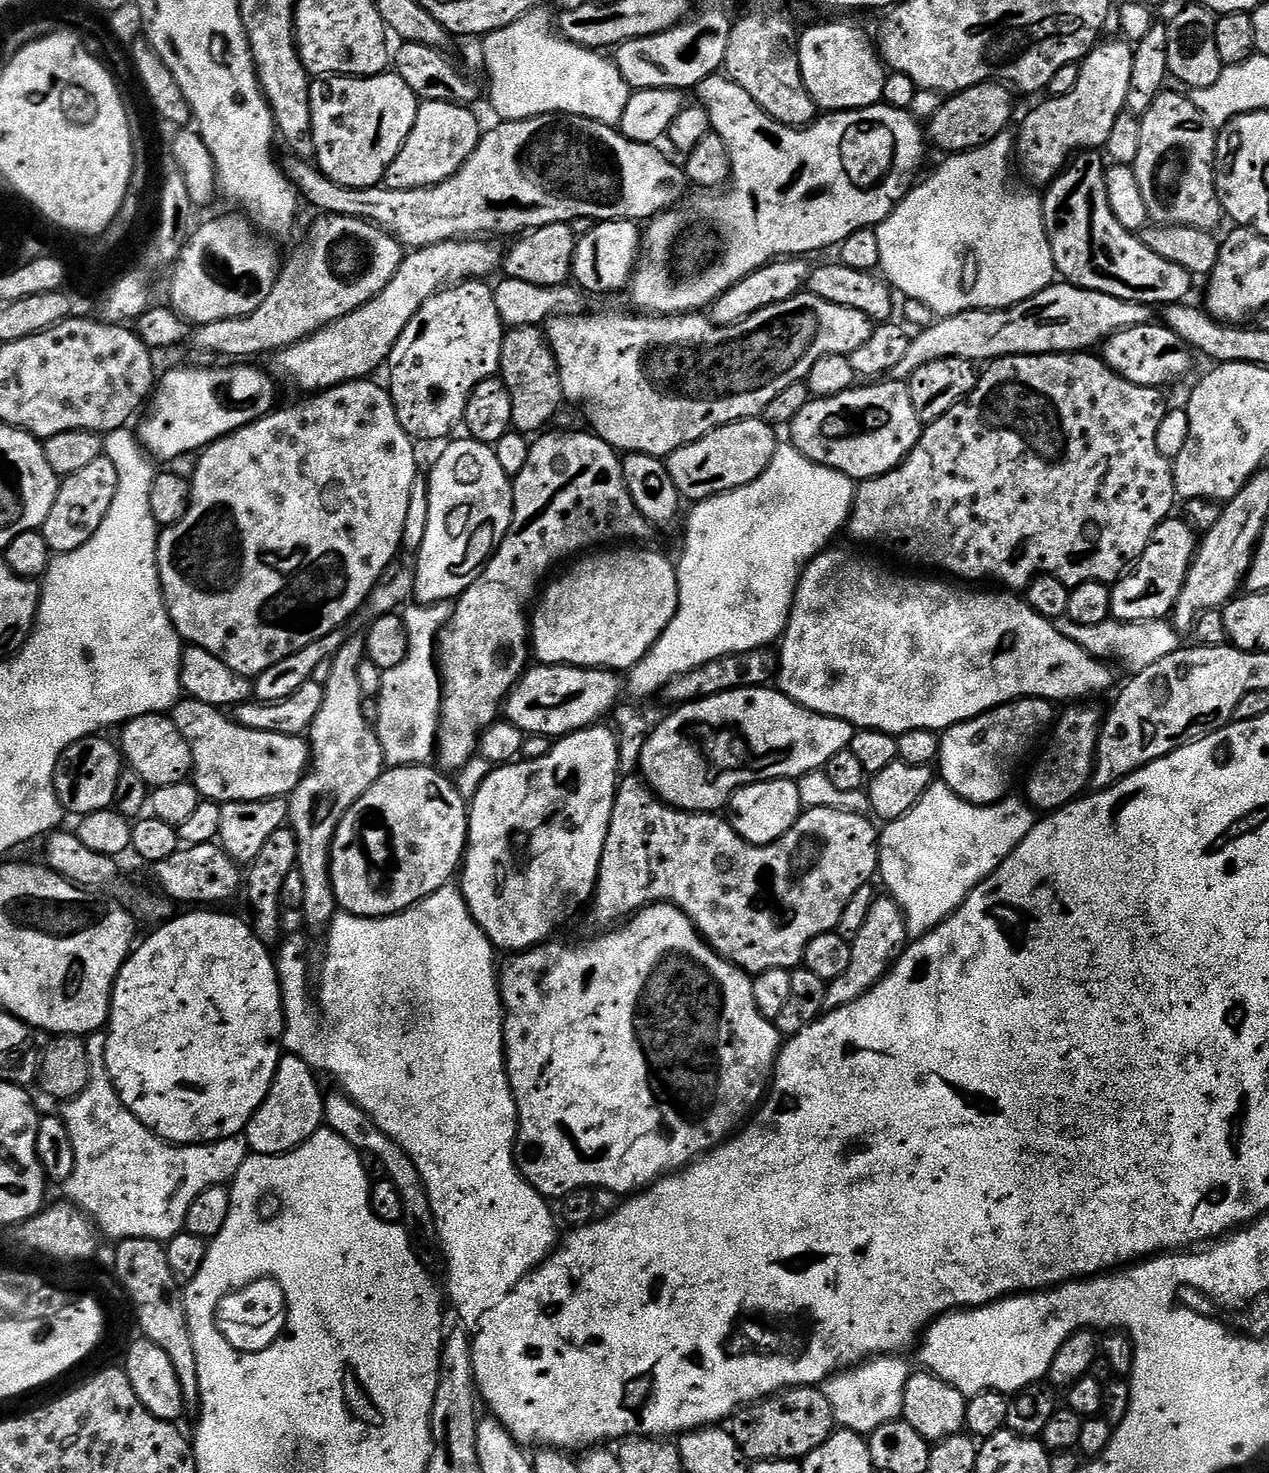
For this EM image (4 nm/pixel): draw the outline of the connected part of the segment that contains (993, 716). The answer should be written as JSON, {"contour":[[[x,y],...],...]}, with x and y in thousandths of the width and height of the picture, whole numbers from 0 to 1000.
{"contour":[[[798,477],[797,478],[790,478],[789,481],[784,481],[774,486],[768,486],[766,489],[762,489],[757,492],[753,492],[750,494],[745,494],[741,501],[741,512],[739,514],[739,527],[743,532],[746,534],[752,539],[755,539],[759,543],[764,544],[765,546],[787,546],[789,543],[795,540],[794,532],[797,530],[797,521],[801,519],[801,513],[804,511],[804,507],[812,501],[816,497],[825,498],[831,492],[831,483],[829,486],[830,479],[826,477]]]}

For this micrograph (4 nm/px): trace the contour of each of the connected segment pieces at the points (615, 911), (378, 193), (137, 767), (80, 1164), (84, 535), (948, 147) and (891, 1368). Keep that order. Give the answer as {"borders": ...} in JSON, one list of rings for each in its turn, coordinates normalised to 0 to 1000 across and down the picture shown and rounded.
{"borders":[[[[493,526],[488,530],[485,536],[485,544],[481,555],[481,563],[478,569],[478,574],[474,577],[473,593],[470,597],[470,604],[465,612],[467,625],[473,629],[473,631],[479,631],[494,625],[496,623],[504,619],[504,617],[510,616],[511,614],[530,613],[545,623],[548,631],[552,632],[552,635],[555,636],[555,639],[570,652],[574,652],[576,654],[580,654],[590,661],[598,661],[611,657],[626,659],[634,654],[635,642],[638,642],[638,640],[641,640],[641,637],[645,637],[645,634],[660,632],[662,629],[664,618],[667,618],[670,610],[673,610],[673,607],[676,607],[676,604],[679,604],[679,601],[687,600],[691,594],[693,588],[692,562],[690,562],[691,560],[683,553],[676,551],[665,551],[662,549],[638,549],[631,551],[626,561],[616,570],[611,570],[608,573],[592,573],[586,570],[578,563],[577,560],[570,553],[559,551],[537,551],[536,549],[524,546],[504,526],[501,526],[502,527],[494,527]]],[[[436,77],[433,79],[418,79],[418,80],[414,80],[414,81],[399,81],[394,84],[392,84],[392,87],[388,87],[381,90],[378,93],[378,98],[374,102],[374,105],[370,105],[370,107],[365,111],[362,115],[361,115],[357,119],[355,121],[351,121],[351,124],[348,124],[348,125],[343,125],[340,128],[327,128],[326,129],[310,129],[310,128],[307,128],[305,126],[297,126],[296,128],[273,128],[273,126],[270,126],[269,125],[264,125],[263,123],[259,121],[259,119],[255,119],[255,117],[252,116],[251,113],[248,111],[237,109],[236,106],[232,106],[229,105],[225,105],[225,109],[222,109],[222,113],[224,115],[224,119],[227,120],[227,123],[235,128],[236,132],[238,134],[239,138],[240,136],[243,138],[247,138],[247,141],[250,141],[250,145],[252,145],[258,145],[260,147],[275,147],[276,148],[285,148],[286,149],[292,150],[292,152],[296,152],[298,154],[302,155],[303,157],[307,158],[307,160],[311,162],[315,166],[318,166],[319,169],[322,170],[327,170],[329,168],[335,168],[336,167],[339,167],[340,166],[344,166],[345,164],[351,164],[352,163],[365,163],[366,162],[381,162],[384,161],[385,159],[384,158],[388,158],[391,160],[403,160],[406,161],[407,159],[413,159],[415,158],[417,156],[420,155],[426,155],[427,153],[433,153],[434,152],[449,152],[452,148],[458,148],[458,147],[464,147],[468,148],[470,151],[474,149],[500,149],[502,151],[510,151],[514,149],[515,147],[521,145],[526,144],[527,141],[530,141],[540,132],[539,128],[541,128],[541,120],[539,119],[538,113],[535,111],[529,111],[528,109],[526,109],[525,107],[522,106],[522,104],[517,101],[518,98],[516,97],[513,98],[507,98],[505,95],[497,95],[496,94],[493,94],[491,91],[489,91],[483,85],[481,84],[475,84],[474,83],[471,83],[470,81],[463,81],[460,79],[445,79],[444,77]]],[[[117,485],[102,489],[93,502],[100,521],[108,524],[120,535],[143,532],[149,529],[151,523],[151,510],[147,506],[147,501],[140,498],[140,493],[129,485]]],[[[81,700],[73,701],[68,706],[69,710],[69,718],[71,718],[71,726],[72,731],[68,737],[68,740],[65,740],[65,743],[61,743],[58,747],[50,747],[49,760],[52,767],[55,767],[55,775],[58,775],[58,797],[55,797],[54,801],[50,802],[49,807],[54,815],[59,817],[83,840],[84,838],[88,841],[88,843],[94,843],[95,842],[105,842],[106,840],[115,840],[116,842],[125,842],[132,843],[139,840],[141,836],[145,836],[145,830],[147,830],[147,821],[150,821],[150,816],[153,816],[153,813],[156,813],[156,811],[159,811],[159,808],[163,807],[169,807],[171,805],[177,805],[182,802],[185,798],[187,794],[191,792],[192,787],[197,784],[195,779],[195,771],[190,770],[188,771],[182,771],[177,774],[172,774],[169,777],[134,777],[126,773],[122,768],[112,762],[109,758],[106,758],[102,752],[98,750],[96,745],[92,743],[91,739],[88,737],[87,729],[84,726],[84,703]]],[[[84,309],[74,311],[74,314],[61,319],[58,322],[50,324],[47,332],[43,338],[43,344],[39,344],[39,349],[36,349],[34,363],[42,375],[58,375],[61,373],[80,357],[80,352],[87,346],[90,341],[90,335],[93,335],[93,319],[90,319],[90,314]]],[[[779,56],[764,58],[761,61],[748,64],[747,68],[730,84],[730,95],[732,98],[742,100],[744,105],[767,103],[779,98],[786,91],[795,89],[797,81],[797,65],[799,62],[790,56]]],[[[708,920],[691,921],[675,926],[675,928],[663,930],[649,940],[648,944],[657,957],[657,963],[663,970],[669,972],[686,974],[698,965],[704,963],[703,953],[708,954],[711,950],[717,928]]]]}

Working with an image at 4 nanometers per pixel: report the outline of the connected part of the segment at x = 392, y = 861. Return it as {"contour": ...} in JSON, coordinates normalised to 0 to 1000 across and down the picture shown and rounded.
{"contour":[[[340,520],[307,521],[273,550],[262,570],[262,601],[266,614],[276,622],[310,622],[349,603],[360,594],[369,575],[369,549],[349,523]]]}

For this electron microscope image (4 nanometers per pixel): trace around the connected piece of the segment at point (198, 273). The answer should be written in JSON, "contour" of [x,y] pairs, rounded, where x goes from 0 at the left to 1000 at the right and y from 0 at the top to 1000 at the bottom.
{"contour":[[[173,147],[171,149],[164,149],[153,158],[147,161],[145,168],[135,183],[136,193],[132,196],[132,201],[136,203],[136,211],[151,221],[200,213],[200,210],[210,205],[213,197],[216,197],[222,182],[220,172],[213,166],[208,166],[206,162],[202,162],[189,147]]]}

